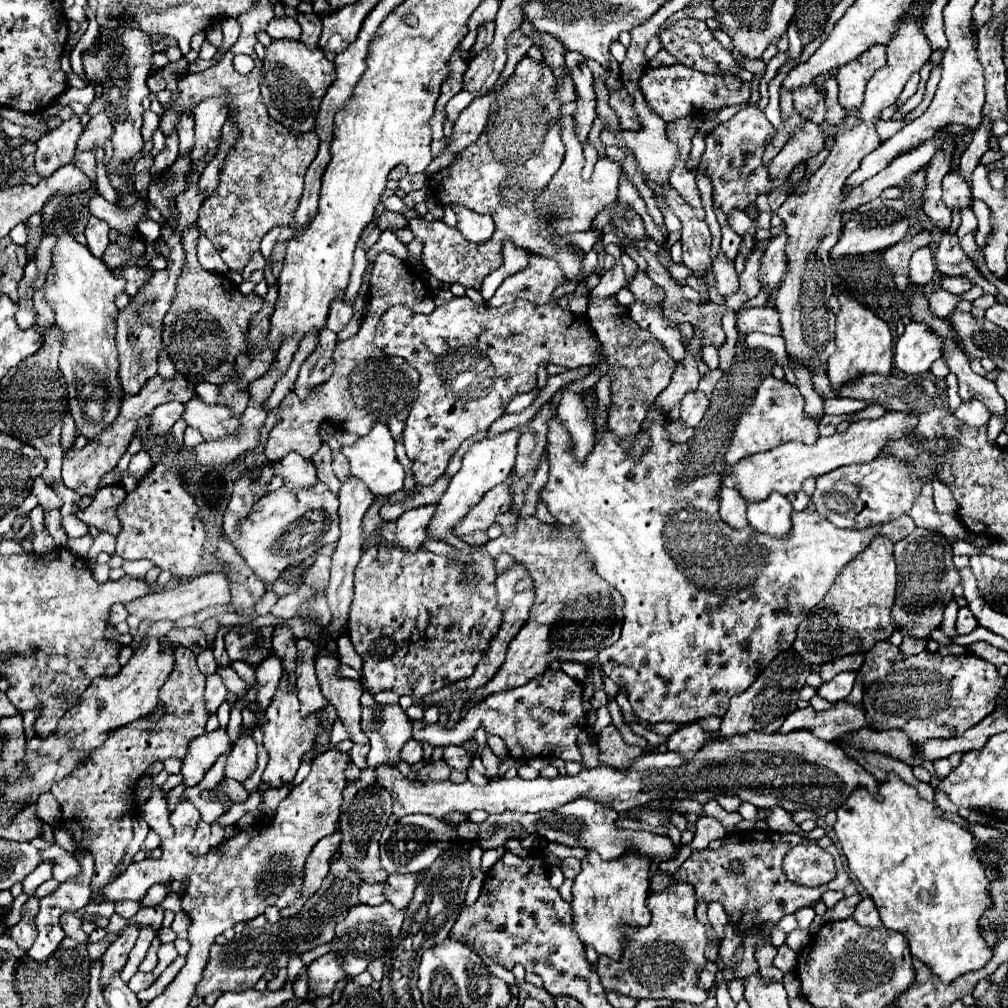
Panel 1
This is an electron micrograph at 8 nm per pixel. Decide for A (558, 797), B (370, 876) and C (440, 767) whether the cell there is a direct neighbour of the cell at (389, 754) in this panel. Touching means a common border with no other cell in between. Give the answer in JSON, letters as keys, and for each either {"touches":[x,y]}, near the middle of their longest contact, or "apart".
{"A":{"touches":[386,763]},"B":{"touches":[355,794]},"C":"apart"}

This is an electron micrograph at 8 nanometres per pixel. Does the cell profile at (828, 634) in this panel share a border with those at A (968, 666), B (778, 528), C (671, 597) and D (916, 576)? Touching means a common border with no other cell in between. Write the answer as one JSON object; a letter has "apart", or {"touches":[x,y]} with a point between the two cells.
{"A":{"touches":[876,644]},"B":"apart","C":{"touches":[835,578]},"D":{"touches":[895,588]}}

